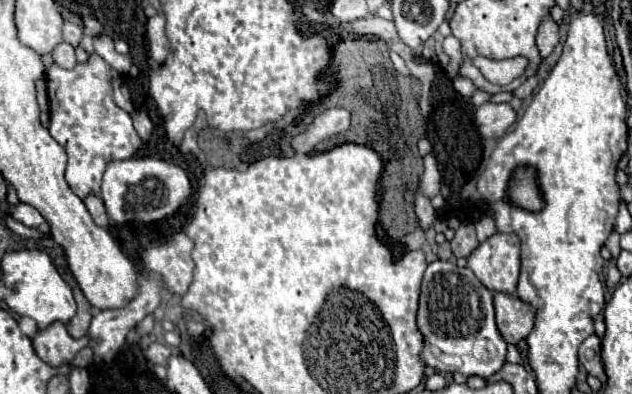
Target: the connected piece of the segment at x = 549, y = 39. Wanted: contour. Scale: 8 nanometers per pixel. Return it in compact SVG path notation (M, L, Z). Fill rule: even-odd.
M545 16L541 20L541 26L537 30L537 48L541 52L541 56L549 56L555 48L555 44L559 42L559 32L557 32L557 22L551 16Z

